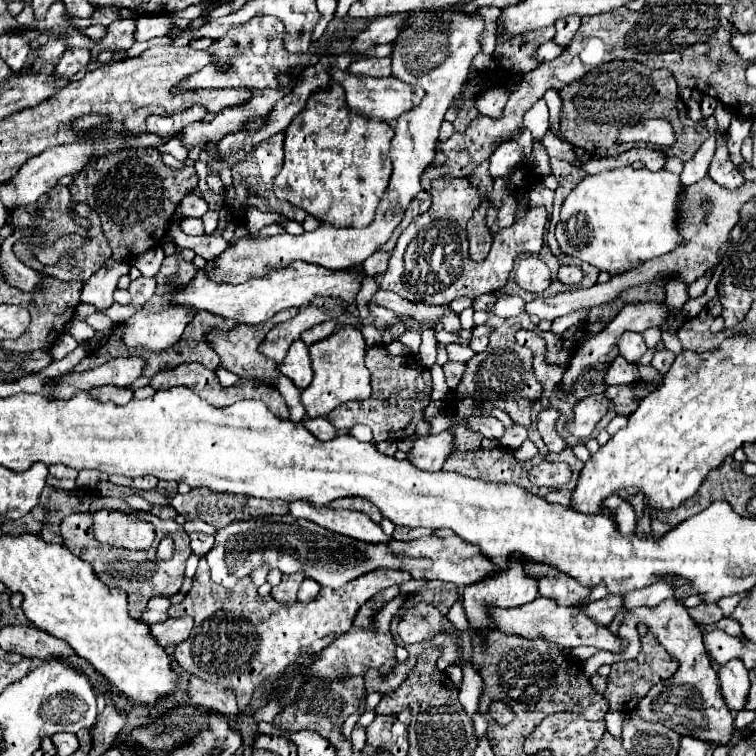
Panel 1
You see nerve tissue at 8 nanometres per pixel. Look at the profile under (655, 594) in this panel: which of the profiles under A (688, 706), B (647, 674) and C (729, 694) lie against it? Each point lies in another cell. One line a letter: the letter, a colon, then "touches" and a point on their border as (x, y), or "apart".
A: touches (649, 607)
B: apart
C: apart

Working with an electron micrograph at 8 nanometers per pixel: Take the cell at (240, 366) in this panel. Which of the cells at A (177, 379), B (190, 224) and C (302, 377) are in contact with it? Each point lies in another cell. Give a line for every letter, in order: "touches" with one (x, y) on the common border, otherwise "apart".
A: touches (257, 382)
B: apart
C: touches (278, 369)

